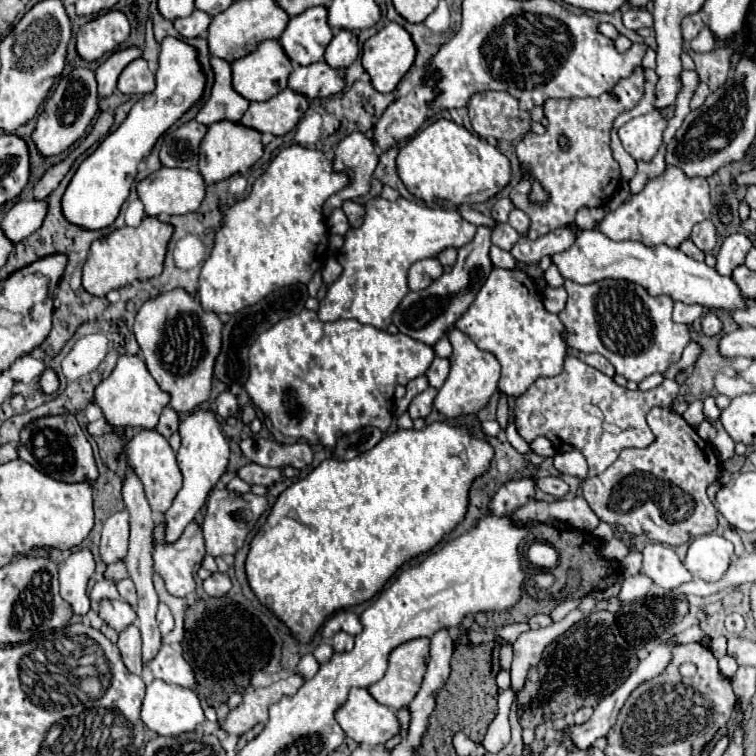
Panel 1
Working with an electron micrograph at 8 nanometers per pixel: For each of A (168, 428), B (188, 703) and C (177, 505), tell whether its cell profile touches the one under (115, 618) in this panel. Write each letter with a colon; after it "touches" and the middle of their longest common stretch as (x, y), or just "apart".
A: apart
B: apart
C: apart

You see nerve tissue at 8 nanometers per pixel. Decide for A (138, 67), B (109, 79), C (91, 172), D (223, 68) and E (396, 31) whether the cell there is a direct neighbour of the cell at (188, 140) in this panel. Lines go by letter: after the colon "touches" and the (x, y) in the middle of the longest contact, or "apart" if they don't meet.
A: apart
B: apart
C: touches (166, 131)
D: touches (201, 122)
E: apart

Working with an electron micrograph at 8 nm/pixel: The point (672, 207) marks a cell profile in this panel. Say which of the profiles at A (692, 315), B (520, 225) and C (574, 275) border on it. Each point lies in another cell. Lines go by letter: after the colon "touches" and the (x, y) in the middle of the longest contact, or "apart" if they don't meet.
A: apart
B: apart
C: touches (635, 240)

